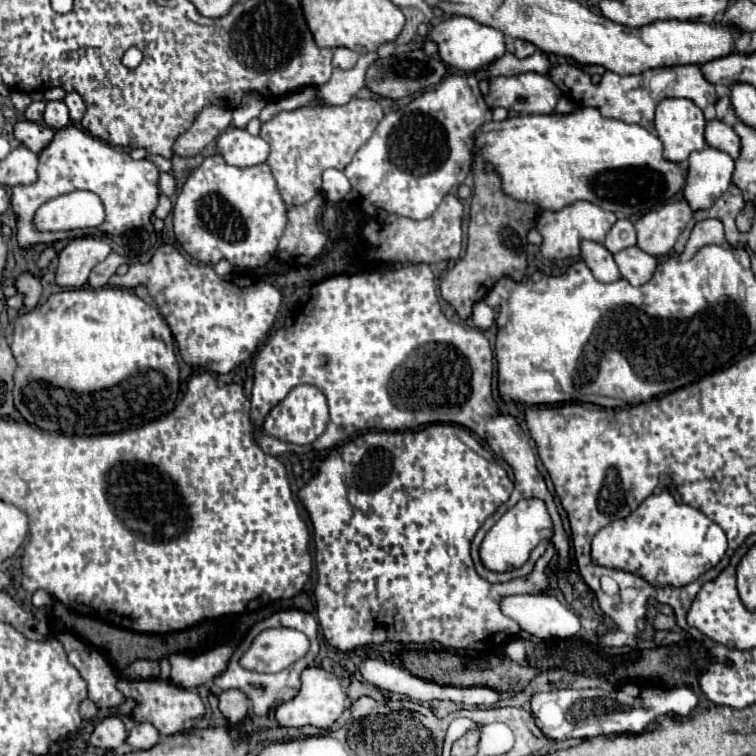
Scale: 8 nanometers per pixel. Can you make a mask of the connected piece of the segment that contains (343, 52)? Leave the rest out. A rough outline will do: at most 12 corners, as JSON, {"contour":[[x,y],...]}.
{"contour":[[334,48],[334,68],[354,68],[358,52]]}

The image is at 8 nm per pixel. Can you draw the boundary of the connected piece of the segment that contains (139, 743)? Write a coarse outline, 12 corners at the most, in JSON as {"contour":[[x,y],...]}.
{"contour":[[138,722],[130,734],[128,744],[136,750],[148,750],[158,740],[156,728]]}

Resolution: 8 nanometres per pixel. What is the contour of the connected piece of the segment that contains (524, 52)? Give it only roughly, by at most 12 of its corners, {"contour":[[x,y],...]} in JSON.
{"contour":[[514,40],[516,56],[528,58],[536,46],[526,40]]}

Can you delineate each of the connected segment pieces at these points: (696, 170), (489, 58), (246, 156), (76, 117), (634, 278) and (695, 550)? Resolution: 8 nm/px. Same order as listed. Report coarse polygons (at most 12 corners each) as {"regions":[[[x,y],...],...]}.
{"regions":[[[692,152],[684,200],[706,210],[732,184],[734,160]],[[466,16],[444,18],[428,38],[442,62],[486,70],[506,54],[504,34]],[[240,128],[224,130],[216,148],[226,164],[256,166],[268,144]],[[68,92],[64,104],[70,120],[80,122],[86,106],[78,92]],[[638,246],[614,254],[620,274],[642,286],[654,276],[656,258]],[[668,490],[592,540],[592,562],[686,586],[724,530]]]}

